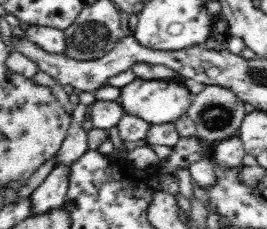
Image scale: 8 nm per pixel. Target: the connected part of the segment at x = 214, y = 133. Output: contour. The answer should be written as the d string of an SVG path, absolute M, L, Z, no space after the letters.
M205 86L201 92L192 96L187 115L195 122L197 137L216 143L237 135L243 118L248 114L244 104L245 101L225 87Z

